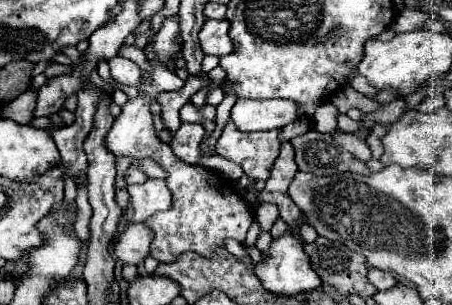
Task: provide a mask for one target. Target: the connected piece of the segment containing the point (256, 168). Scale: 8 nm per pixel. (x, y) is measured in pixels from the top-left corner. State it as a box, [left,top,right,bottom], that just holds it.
[215,120,279,180]

